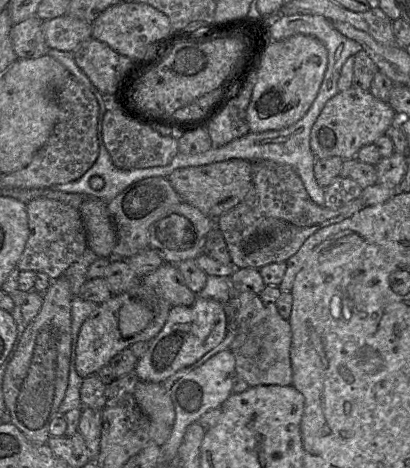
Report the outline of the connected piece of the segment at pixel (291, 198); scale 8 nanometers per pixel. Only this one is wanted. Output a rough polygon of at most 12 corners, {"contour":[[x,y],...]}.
{"contour":[[254,161],[216,219],[236,268],[286,262],[364,207],[319,206],[295,170]]}

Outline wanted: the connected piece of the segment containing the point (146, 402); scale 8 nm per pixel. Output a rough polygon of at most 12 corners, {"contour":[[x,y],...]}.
{"contour":[[139,381],[133,396],[162,446],[175,421],[163,383]]}

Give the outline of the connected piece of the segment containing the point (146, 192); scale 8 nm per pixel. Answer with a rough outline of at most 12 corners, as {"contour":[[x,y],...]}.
{"contour":[[167,177],[135,182],[107,203],[112,258],[148,248],[150,226],[182,202]]}

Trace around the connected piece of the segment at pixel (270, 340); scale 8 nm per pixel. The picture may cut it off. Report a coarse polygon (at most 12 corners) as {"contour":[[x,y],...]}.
{"contour":[[235,292],[227,349],[249,387],[291,385],[288,320]]}

